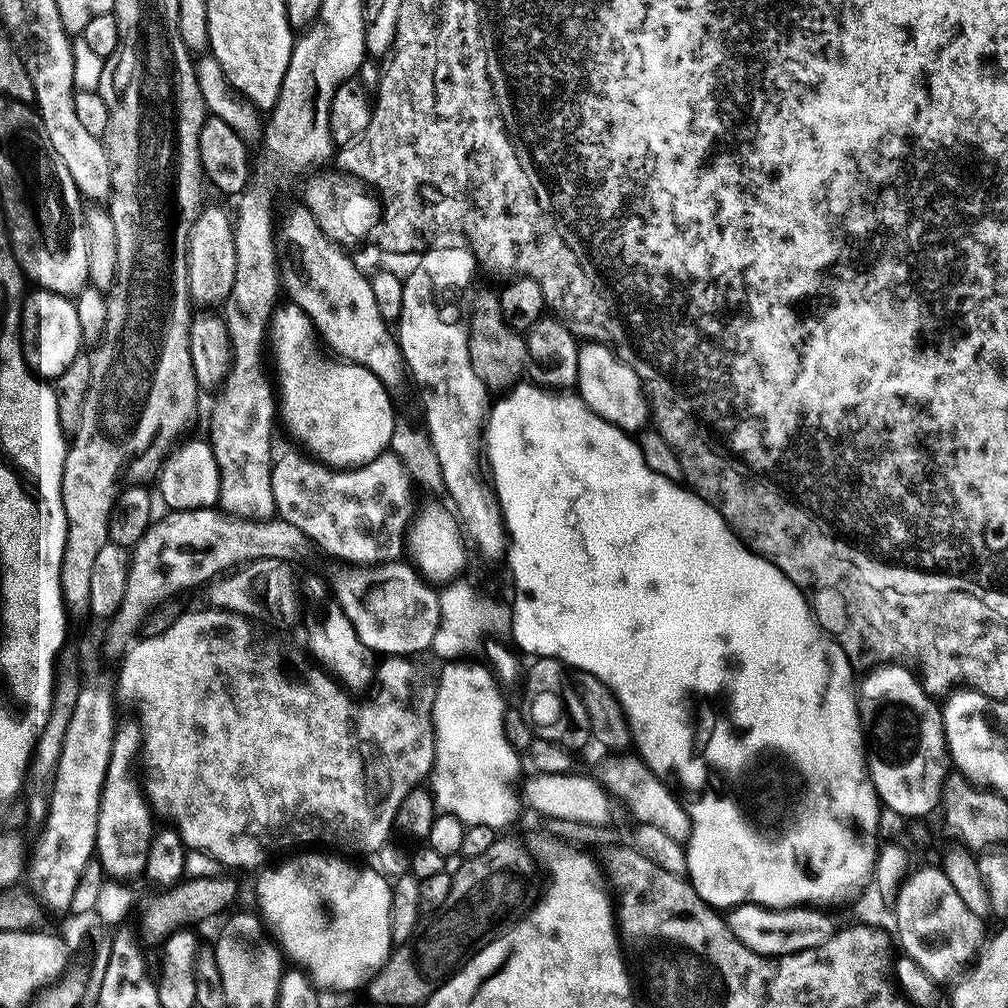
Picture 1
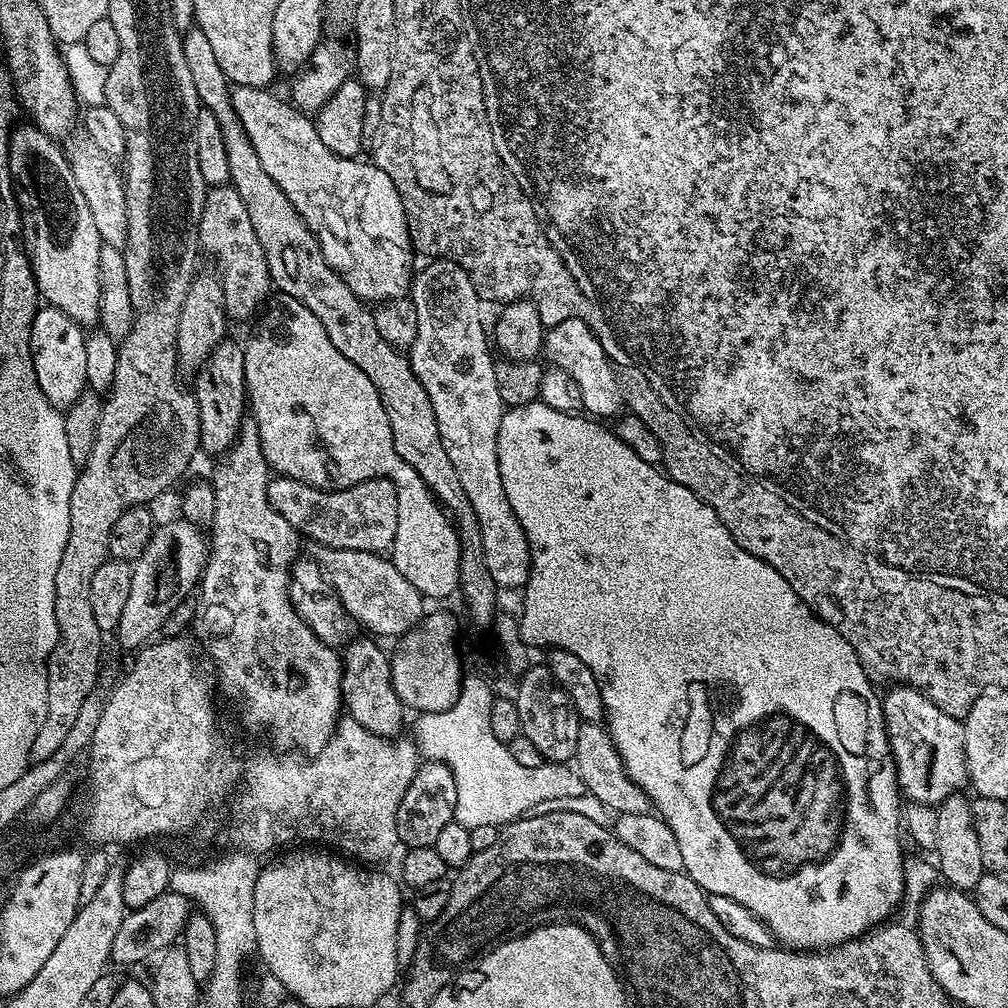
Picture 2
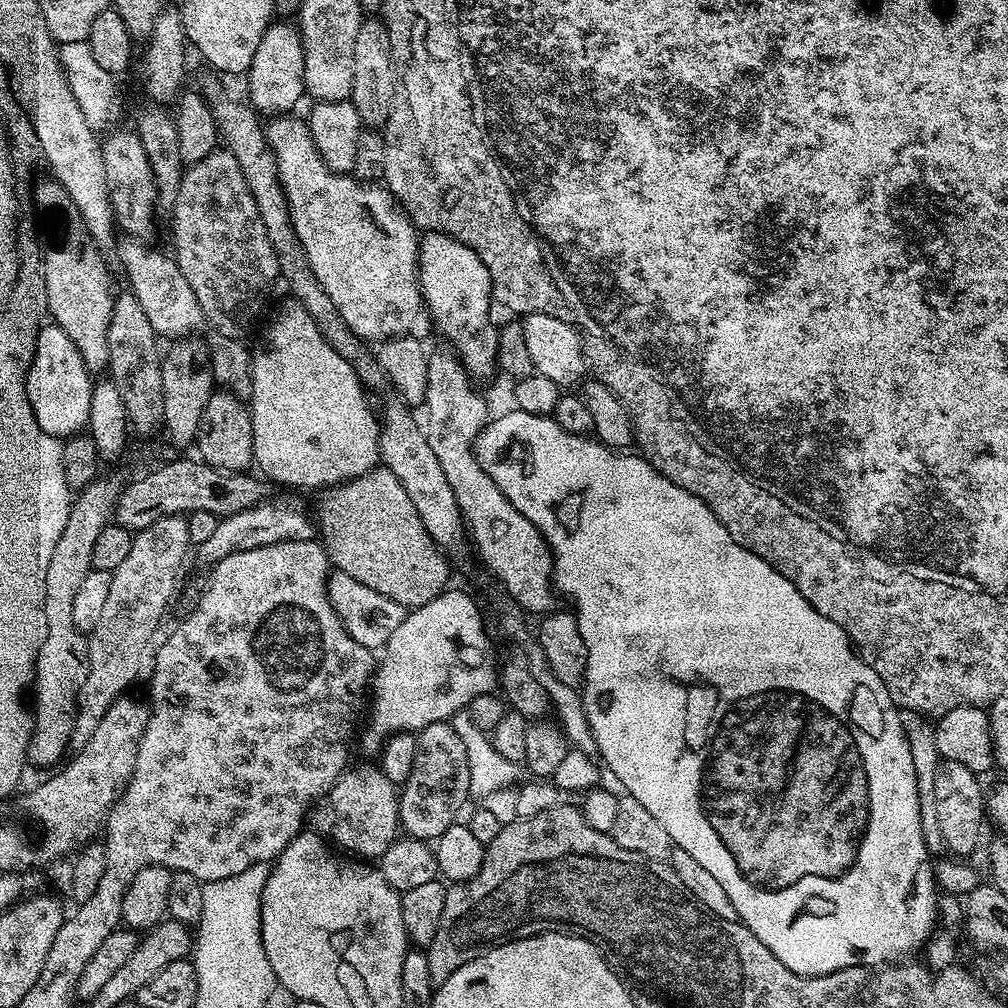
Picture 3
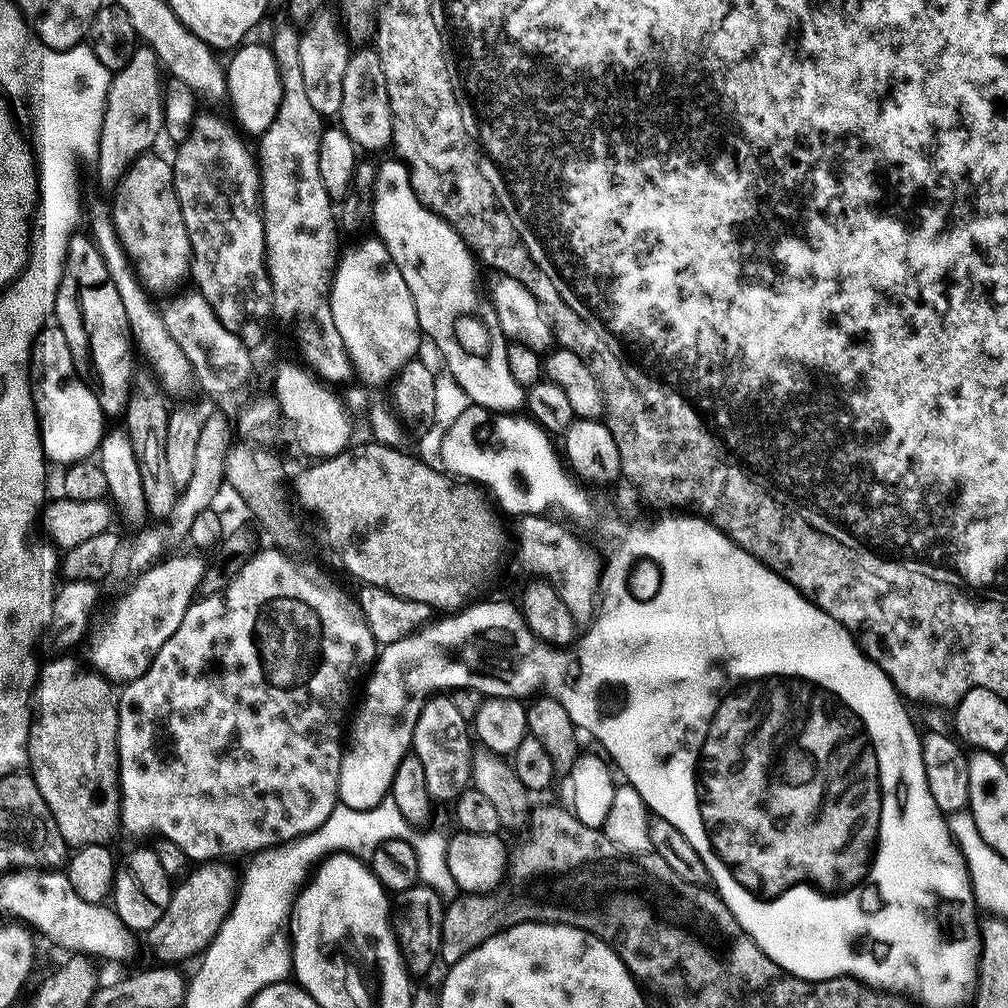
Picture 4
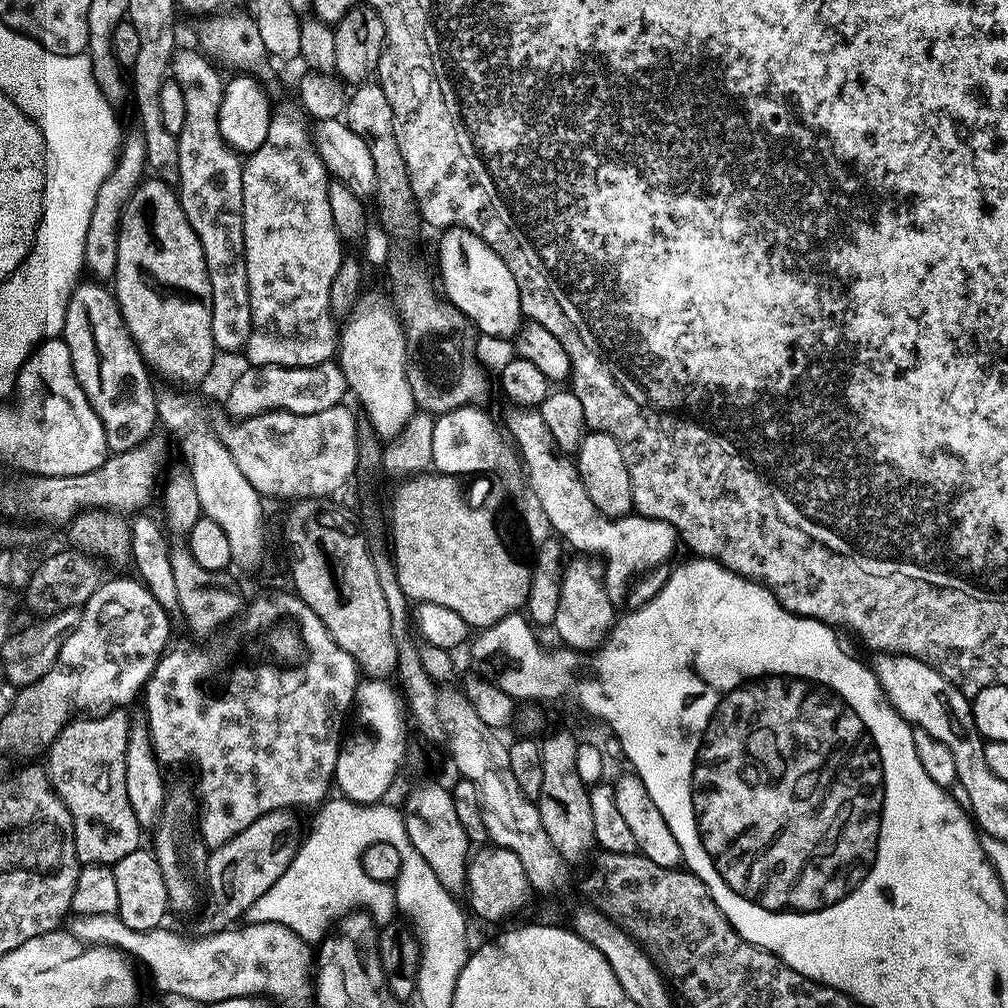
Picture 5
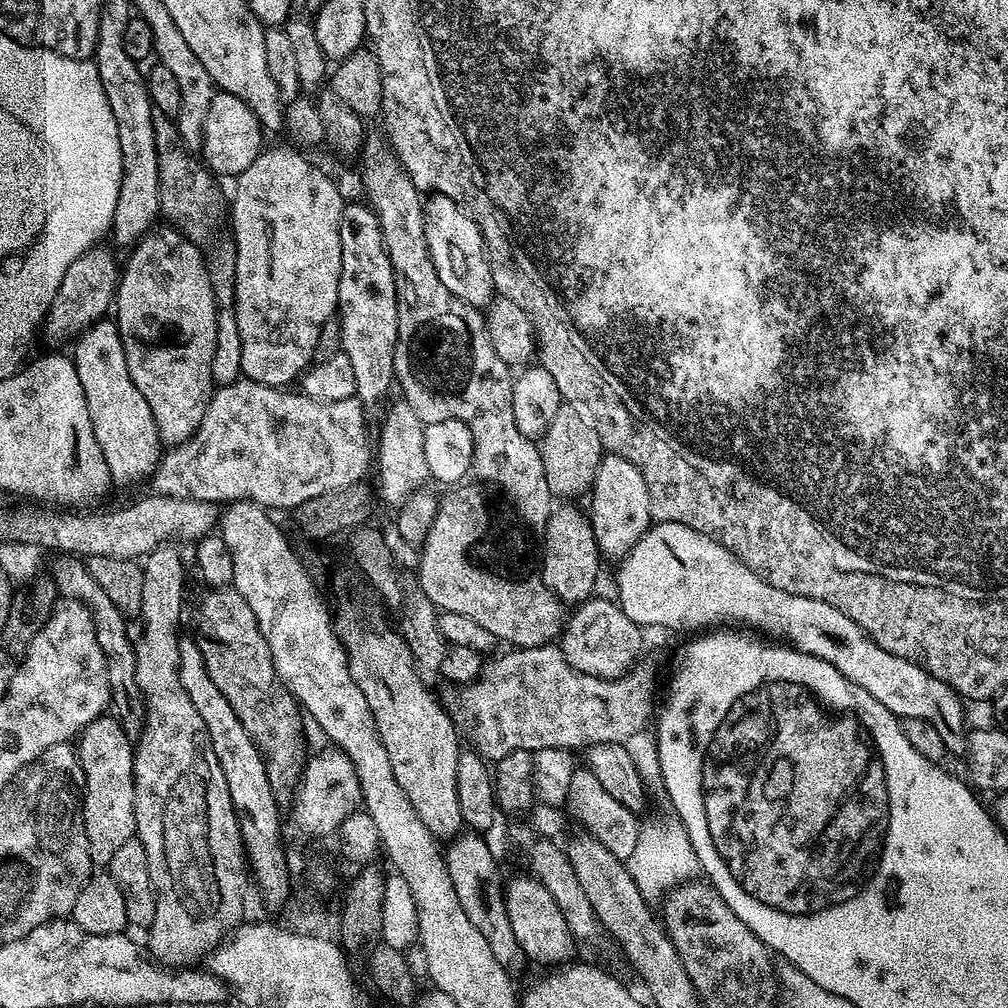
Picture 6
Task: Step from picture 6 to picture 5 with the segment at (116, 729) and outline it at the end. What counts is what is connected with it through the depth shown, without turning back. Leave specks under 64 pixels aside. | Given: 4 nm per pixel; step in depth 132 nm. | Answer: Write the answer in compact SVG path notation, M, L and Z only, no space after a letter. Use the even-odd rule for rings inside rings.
M116 708L102 716L73 718L46 750L52 787L72 815L76 856L81 865L115 866L126 854L141 847L142 829L126 792L126 752L129 713Z

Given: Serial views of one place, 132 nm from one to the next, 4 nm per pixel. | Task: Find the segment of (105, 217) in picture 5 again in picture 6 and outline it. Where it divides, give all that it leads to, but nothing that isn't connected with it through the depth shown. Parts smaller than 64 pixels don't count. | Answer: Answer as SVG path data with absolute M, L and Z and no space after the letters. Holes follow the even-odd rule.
M97 246L89 252L84 252L70 264L70 270L66 270L66 278L62 278L62 286L58 286L58 294L54 294L54 302L50 302L48 313L44 315L42 336L52 344L68 344L84 335L98 320L105 319L104 312L113 307L114 297L118 287L118 272L116 276L116 260L107 252L104 246Z

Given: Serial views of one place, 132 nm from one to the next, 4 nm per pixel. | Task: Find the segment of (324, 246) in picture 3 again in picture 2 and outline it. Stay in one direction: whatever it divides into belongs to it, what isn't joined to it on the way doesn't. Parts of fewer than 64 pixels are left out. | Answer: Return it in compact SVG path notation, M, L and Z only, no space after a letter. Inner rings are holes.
M330 150L324 151L324 166L308 166L308 178L282 178L282 174L270 173L278 182L282 194L290 200L294 210L316 235L326 262L354 290L359 300L372 306L379 306L386 300L398 300L409 295L412 287L412 256L414 249L408 239L407 220L404 217L404 203L395 189L390 175L377 168L372 162L363 164L363 159L347 160Z

